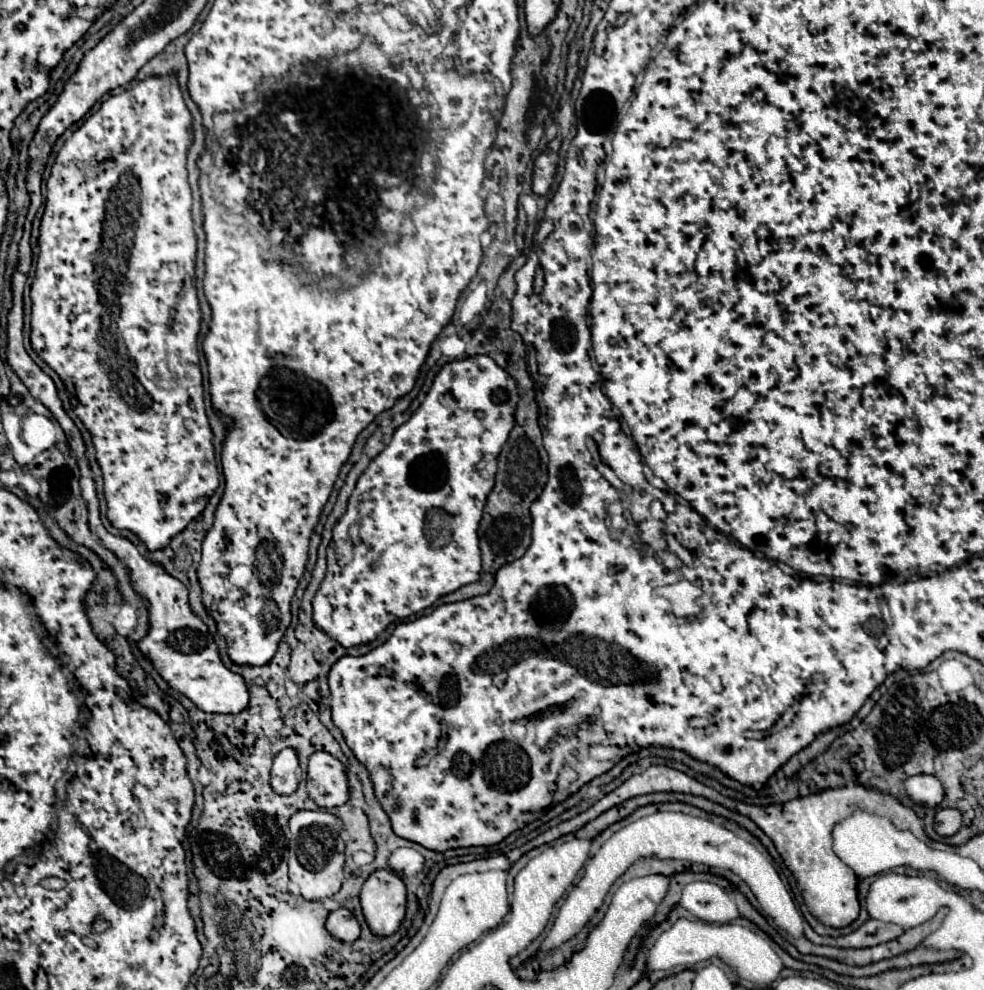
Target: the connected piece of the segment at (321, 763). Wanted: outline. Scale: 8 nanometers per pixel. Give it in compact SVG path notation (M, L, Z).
M314 752L308 762L308 794L320 808L346 804L350 784L344 764L328 752Z

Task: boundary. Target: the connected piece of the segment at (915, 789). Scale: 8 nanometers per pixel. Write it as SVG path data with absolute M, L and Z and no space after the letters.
M918 774L918 776L910 776L906 782L906 792L908 796L924 806L936 808L940 806L940 802L944 800L944 790L942 790L942 782L938 782L938 778L930 776L930 774Z

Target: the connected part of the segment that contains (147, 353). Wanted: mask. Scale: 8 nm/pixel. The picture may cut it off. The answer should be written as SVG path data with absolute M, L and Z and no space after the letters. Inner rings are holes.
M172 76L146 78L134 88L110 96L102 102L100 110L84 120L84 124L68 138L68 142L58 152L48 180L48 202L40 224L40 256L36 264L36 280L30 290L32 298L32 334L30 342L36 354L58 372L58 376L74 386L74 412L92 432L92 442L96 448L96 458L104 476L104 496L108 506L108 520L116 528L126 528L140 536L140 540L150 548L164 548L170 538L182 532L190 520L198 518L206 508L208 498L218 488L218 468L212 448L212 430L204 412L202 394L202 374L198 366L198 298L194 286L194 258L196 258L196 236L192 232L192 194L188 186L186 172L186 152L192 144L190 134L192 116L182 100L182 92ZM166 364L166 372L160 374L158 366Z

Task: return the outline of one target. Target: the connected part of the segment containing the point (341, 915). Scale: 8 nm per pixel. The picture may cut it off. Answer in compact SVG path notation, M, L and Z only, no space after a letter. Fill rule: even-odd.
M338 908L338 910L330 912L330 916L326 920L326 928L332 936L336 936L342 942L354 942L360 936L358 920L346 908Z

